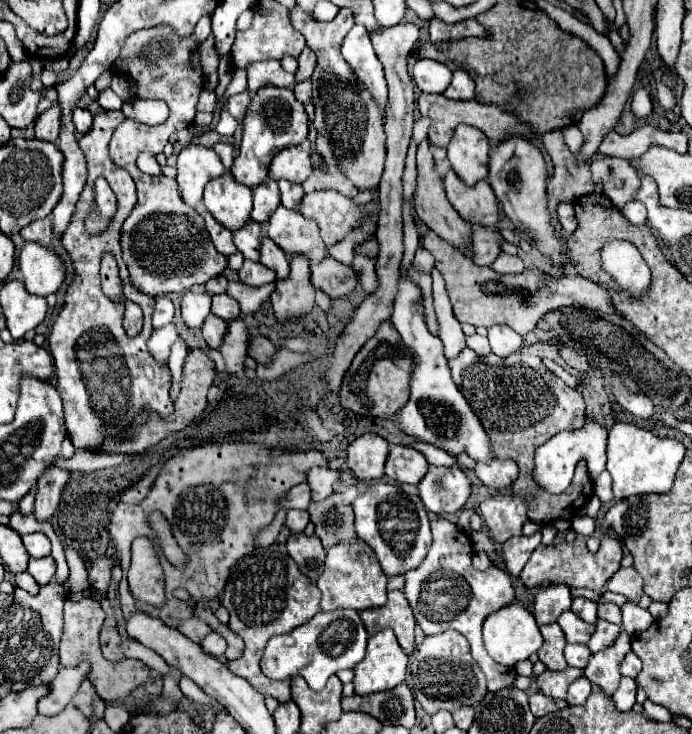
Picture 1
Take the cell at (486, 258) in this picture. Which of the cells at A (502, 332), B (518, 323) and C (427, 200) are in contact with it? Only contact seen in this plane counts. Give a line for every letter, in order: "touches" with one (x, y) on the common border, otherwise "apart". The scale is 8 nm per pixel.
A: apart
B: touches (476, 262)
C: touches (469, 239)

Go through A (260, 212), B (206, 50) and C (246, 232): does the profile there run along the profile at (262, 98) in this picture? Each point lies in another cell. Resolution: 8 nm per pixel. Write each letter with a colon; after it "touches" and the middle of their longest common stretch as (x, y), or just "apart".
A: touches (261, 183)
B: apart
C: apart

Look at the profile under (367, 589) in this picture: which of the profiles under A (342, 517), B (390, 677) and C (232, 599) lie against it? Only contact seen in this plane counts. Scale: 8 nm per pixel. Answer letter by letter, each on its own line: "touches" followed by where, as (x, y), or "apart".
A: touches (342, 542)
B: apart
C: touches (321, 595)

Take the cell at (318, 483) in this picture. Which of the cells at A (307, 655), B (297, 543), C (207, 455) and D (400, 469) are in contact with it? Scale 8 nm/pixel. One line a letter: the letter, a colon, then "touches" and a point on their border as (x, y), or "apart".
A: apart
B: apart
C: touches (310, 468)
D: apart

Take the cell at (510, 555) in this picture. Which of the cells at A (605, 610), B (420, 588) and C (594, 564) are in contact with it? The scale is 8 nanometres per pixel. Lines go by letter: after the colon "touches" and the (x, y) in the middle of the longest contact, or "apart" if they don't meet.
A: apart
B: touches (507, 571)
C: touches (527, 560)

